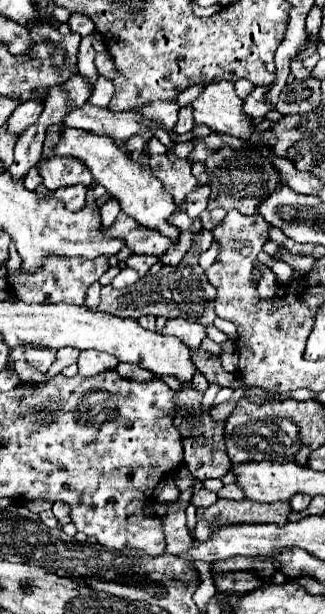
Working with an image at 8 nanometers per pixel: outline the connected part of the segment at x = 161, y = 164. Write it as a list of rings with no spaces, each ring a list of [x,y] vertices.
[[[151,155],[151,171],[159,177],[173,195],[177,209],[181,201],[185,201],[187,193],[197,189],[197,179],[191,175],[191,163],[185,159],[171,161],[167,155]]]

